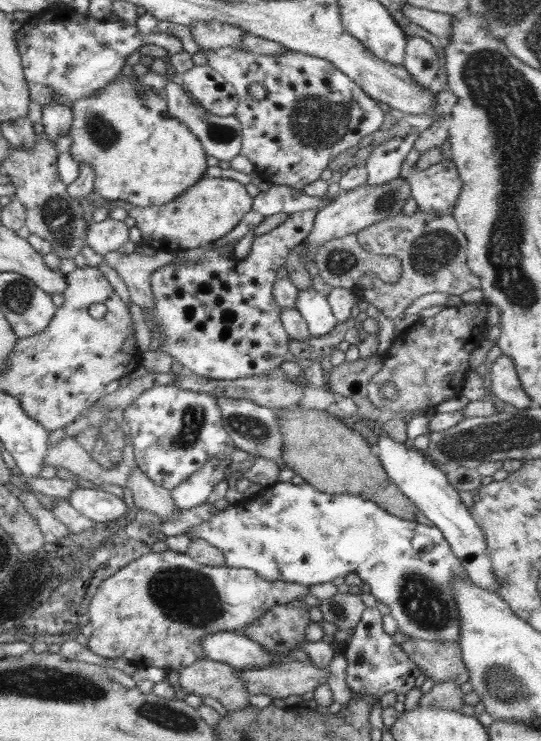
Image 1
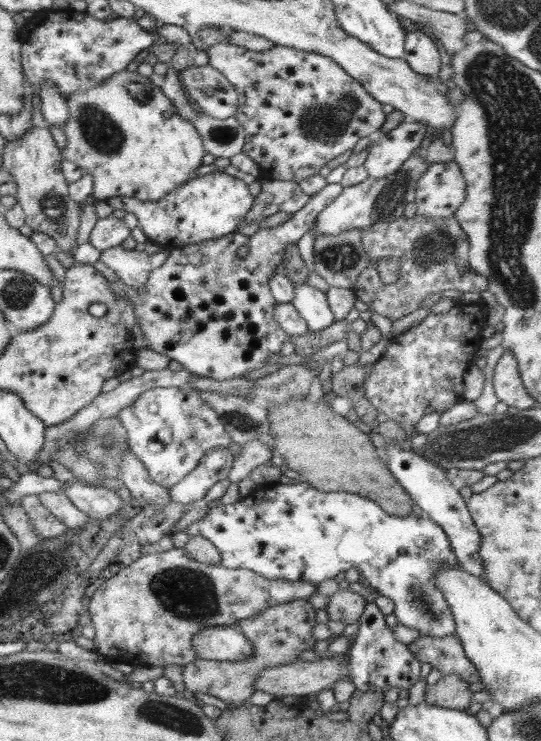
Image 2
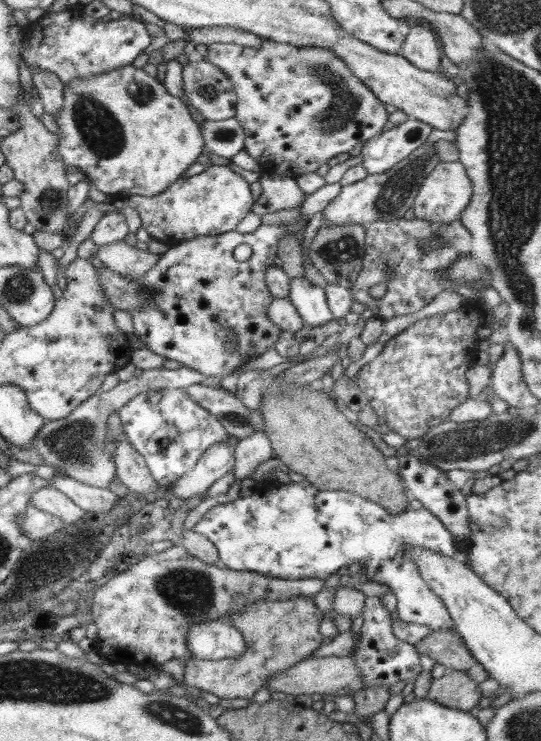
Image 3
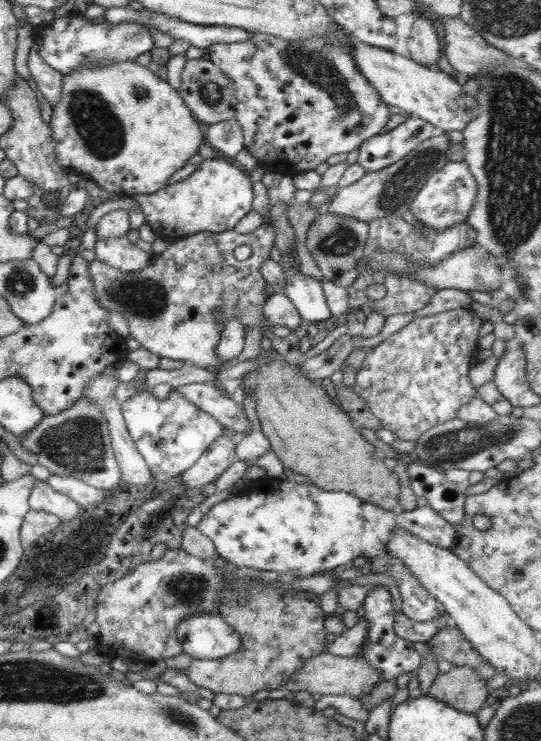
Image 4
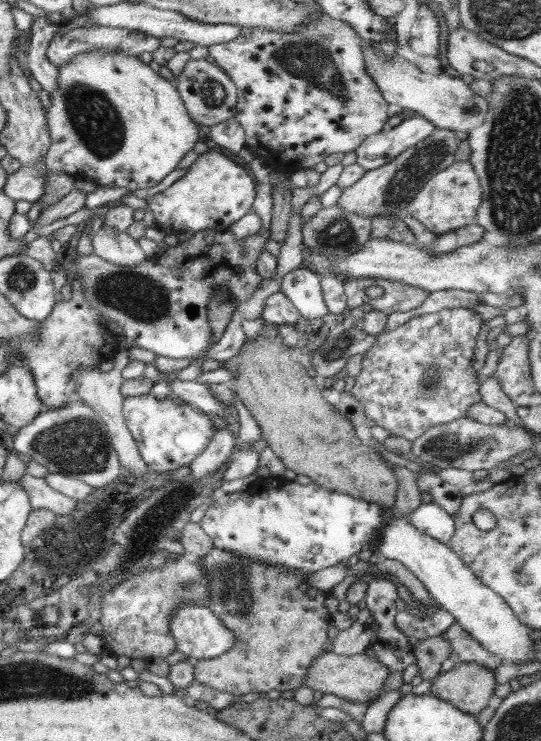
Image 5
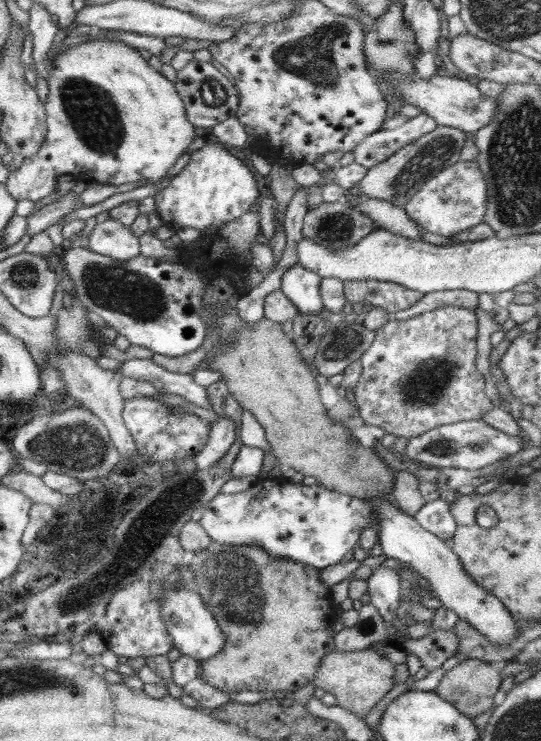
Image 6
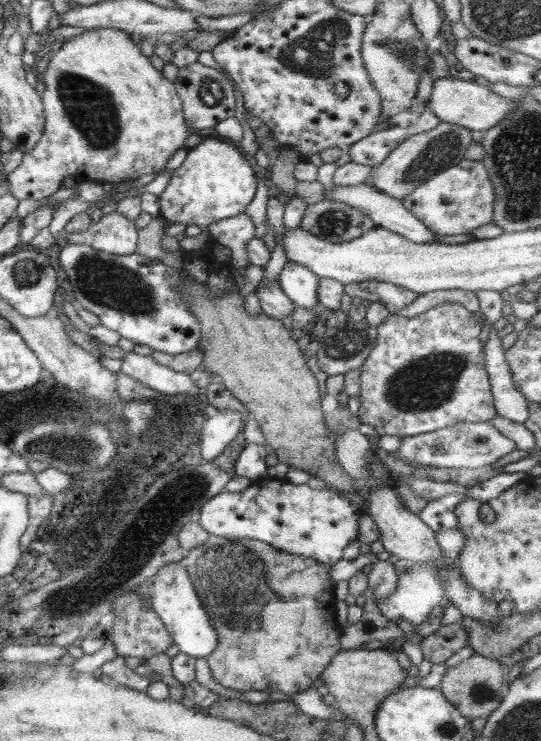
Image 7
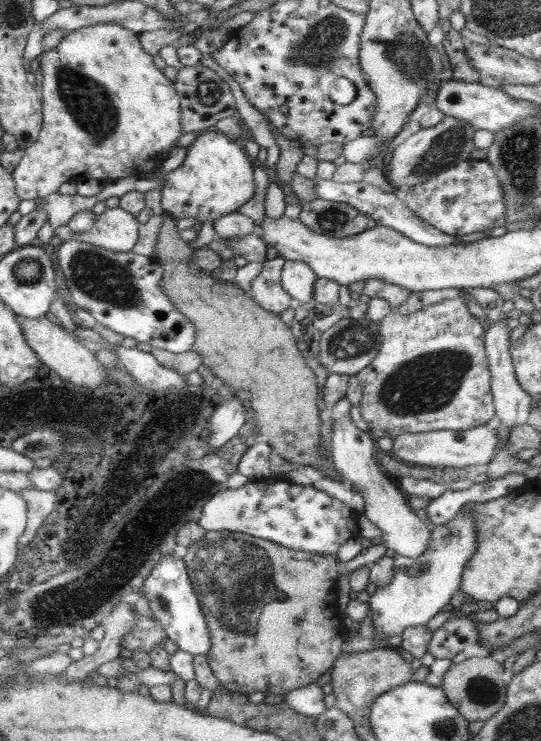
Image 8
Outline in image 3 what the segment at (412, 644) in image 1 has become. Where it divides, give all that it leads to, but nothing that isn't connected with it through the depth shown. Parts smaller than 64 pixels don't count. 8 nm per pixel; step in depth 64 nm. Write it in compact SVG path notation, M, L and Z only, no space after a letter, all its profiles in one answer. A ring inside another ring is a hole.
M454 628L431 631L415 647L418 654L428 654L436 663L466 672L474 681L480 683L488 679L488 672L472 657L470 649Z

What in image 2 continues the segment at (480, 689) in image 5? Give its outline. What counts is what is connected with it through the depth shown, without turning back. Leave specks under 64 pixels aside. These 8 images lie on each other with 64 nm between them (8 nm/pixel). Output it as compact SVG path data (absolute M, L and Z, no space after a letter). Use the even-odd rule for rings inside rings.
M448 674L426 690L424 702L448 707L452 710L466 711L472 702L472 690L466 680L458 674Z

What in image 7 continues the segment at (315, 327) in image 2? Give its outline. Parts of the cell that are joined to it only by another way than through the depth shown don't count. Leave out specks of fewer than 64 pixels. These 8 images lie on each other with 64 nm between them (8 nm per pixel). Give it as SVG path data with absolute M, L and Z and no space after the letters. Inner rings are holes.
M286 261L278 278L284 294L296 307L310 308L318 303L319 276L294 261Z

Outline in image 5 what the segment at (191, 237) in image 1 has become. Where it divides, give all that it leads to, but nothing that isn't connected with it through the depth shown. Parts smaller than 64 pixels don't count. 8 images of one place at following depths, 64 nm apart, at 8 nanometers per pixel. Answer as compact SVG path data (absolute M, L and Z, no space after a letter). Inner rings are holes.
M208 149L196 158L184 176L167 190L146 199L146 202L154 214L157 228L164 234L176 235L188 230L198 232L206 229L224 232L252 210L256 185L255 178L248 174L242 164L216 149Z

